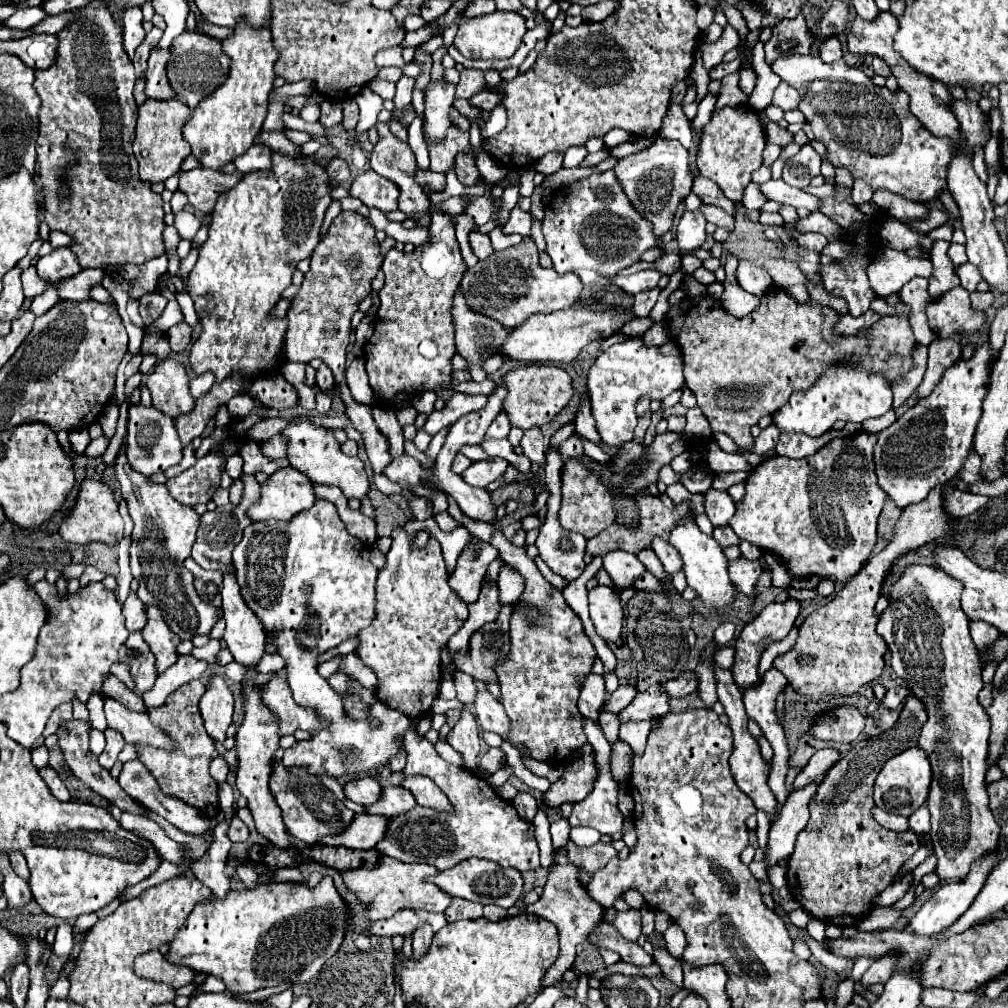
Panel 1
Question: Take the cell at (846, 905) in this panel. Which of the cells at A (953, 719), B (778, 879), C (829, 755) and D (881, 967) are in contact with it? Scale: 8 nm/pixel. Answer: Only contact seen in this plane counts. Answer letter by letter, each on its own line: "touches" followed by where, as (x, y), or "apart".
A: touches (927, 715)
B: touches (786, 876)
C: touches (831, 768)
D: apart

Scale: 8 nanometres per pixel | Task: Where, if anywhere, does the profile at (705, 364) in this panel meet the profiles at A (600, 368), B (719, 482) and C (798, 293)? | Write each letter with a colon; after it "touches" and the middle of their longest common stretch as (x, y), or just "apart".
A: touches (682, 370)
B: apart
C: touches (794, 298)

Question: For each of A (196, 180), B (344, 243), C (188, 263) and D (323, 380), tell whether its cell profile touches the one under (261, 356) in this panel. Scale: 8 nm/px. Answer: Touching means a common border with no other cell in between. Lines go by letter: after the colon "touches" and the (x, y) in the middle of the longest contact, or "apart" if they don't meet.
A: touches (224, 191)
B: touches (283, 339)
C: touches (195, 263)
D: apart

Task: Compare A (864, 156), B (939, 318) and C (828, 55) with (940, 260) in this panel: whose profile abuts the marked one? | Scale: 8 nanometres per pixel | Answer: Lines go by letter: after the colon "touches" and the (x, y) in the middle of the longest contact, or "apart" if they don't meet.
A: apart
B: touches (950, 289)
C: apart

